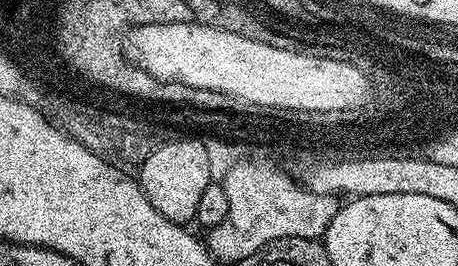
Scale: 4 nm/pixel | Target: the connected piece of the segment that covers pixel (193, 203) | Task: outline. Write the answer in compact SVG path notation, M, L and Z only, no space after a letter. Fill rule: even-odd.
M181 138L168 143L157 143L153 147L152 153L145 158L143 164L139 165L138 179L146 198L150 198L150 206L154 206L154 210L158 210L158 214L170 218L175 224L187 225L189 222L195 221L198 202L202 199L206 186L213 183L214 180L212 160L208 154L210 154L210 148L200 138Z

